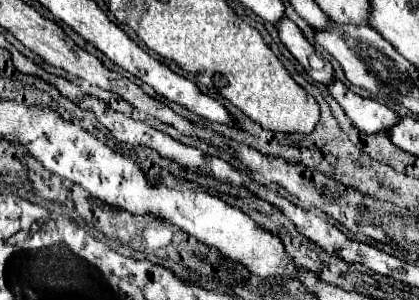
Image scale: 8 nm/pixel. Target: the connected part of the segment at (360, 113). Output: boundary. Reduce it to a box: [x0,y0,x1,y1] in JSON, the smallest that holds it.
[328,79,398,133]

